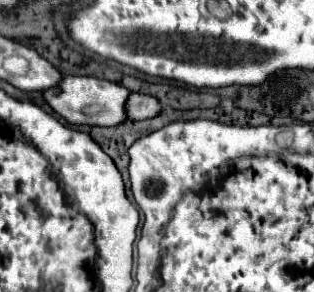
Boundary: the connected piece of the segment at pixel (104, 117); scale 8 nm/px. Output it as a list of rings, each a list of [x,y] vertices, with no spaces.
[[[73,75],[63,77],[57,87],[43,91],[43,97],[49,103],[49,107],[57,115],[67,119],[69,123],[73,123],[73,125],[103,125],[103,127],[123,121],[123,99],[127,99],[127,95],[129,95],[129,89],[125,89],[117,83],[97,79],[97,77],[73,77]]]

